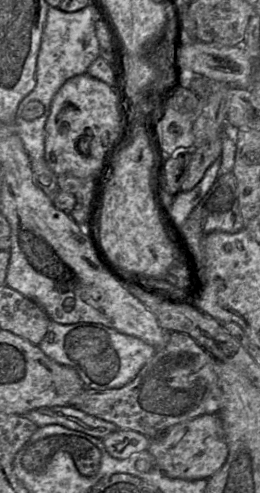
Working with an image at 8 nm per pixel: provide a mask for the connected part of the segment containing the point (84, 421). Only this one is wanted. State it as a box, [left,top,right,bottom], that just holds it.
[25,405,118,439]

